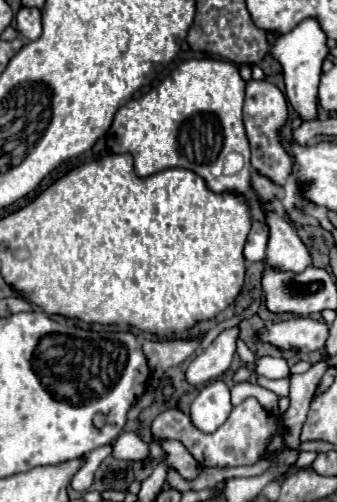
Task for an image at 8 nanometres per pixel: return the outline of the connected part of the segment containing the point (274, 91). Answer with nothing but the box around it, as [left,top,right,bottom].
[244,80,292,186]

